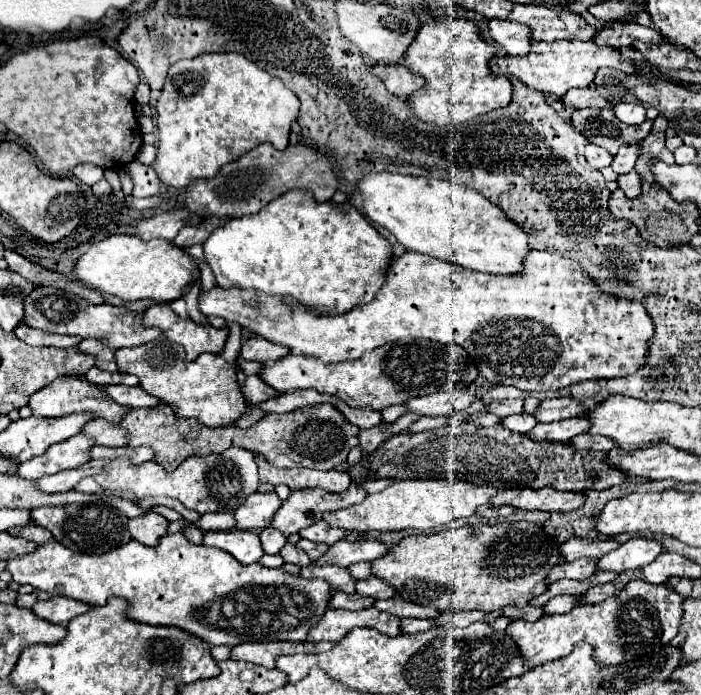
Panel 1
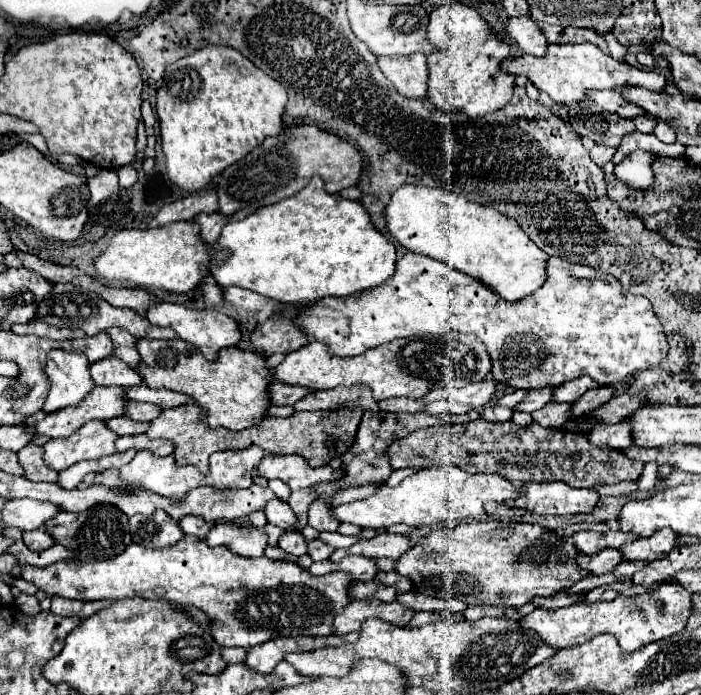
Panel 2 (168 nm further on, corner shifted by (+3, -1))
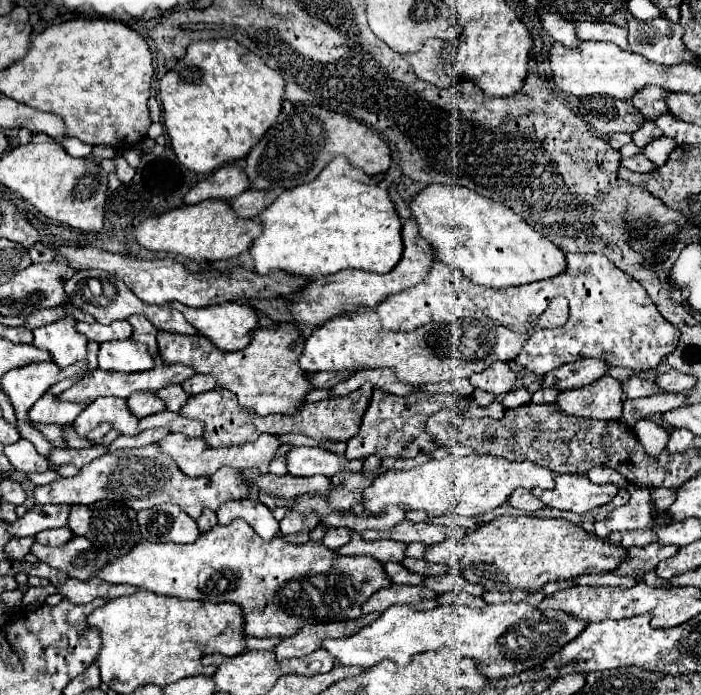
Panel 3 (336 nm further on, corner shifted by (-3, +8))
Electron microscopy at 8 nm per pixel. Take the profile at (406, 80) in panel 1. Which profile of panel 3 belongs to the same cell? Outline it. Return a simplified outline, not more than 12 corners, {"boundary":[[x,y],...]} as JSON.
{"boundary":[[426,40],[420,52],[402,58],[420,80],[450,88],[454,80],[438,72],[442,40]]}

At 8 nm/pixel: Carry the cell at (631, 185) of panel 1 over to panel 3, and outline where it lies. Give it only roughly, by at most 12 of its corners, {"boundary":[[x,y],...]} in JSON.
{"boundary":[[662,136],[642,148],[654,166],[664,166],[678,144]]}

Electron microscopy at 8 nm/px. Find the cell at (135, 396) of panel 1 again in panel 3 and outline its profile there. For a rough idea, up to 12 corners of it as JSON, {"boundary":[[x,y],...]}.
{"boundary":[[194,374],[182,382],[184,392],[196,396],[216,388],[210,376]]}

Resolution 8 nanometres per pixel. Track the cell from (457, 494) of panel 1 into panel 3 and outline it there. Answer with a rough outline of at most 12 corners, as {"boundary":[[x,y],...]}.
{"boundary":[[490,454],[384,472],[364,510],[478,516],[514,488],[554,486],[532,462]]}

